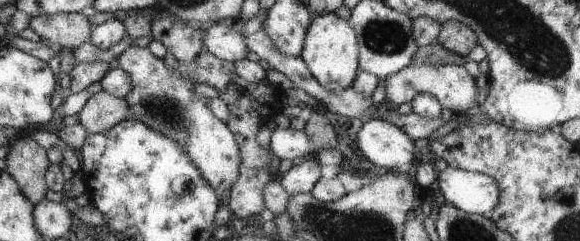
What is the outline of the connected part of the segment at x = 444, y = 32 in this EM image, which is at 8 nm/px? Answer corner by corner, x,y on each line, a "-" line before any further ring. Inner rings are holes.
454,20
441,24
437,41
448,51
465,58
468,57
472,48
478,45
474,30
470,26

